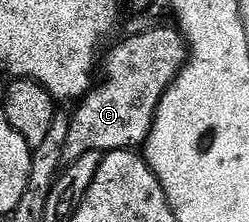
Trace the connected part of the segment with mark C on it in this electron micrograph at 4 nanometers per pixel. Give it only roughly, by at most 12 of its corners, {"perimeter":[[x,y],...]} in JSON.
{"perimeter":[[175,27],[102,58],[71,113],[64,162],[146,145],[187,64]]}

